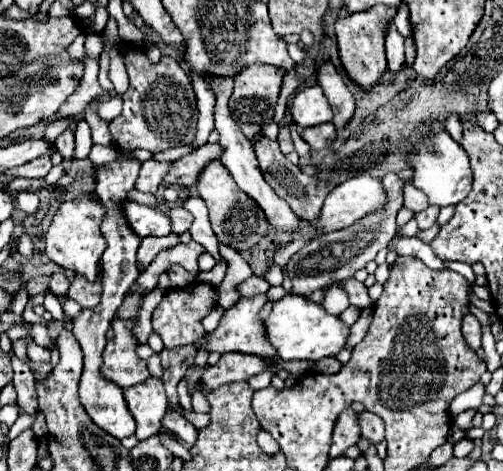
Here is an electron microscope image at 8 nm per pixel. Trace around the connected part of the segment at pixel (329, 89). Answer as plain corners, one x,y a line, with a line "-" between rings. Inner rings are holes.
323,61
317,69
317,83
321,85
325,97
329,99
333,107
333,125
337,129
343,129
345,123
353,117
355,101
351,91
347,89
343,77
337,73
335,65
331,61

